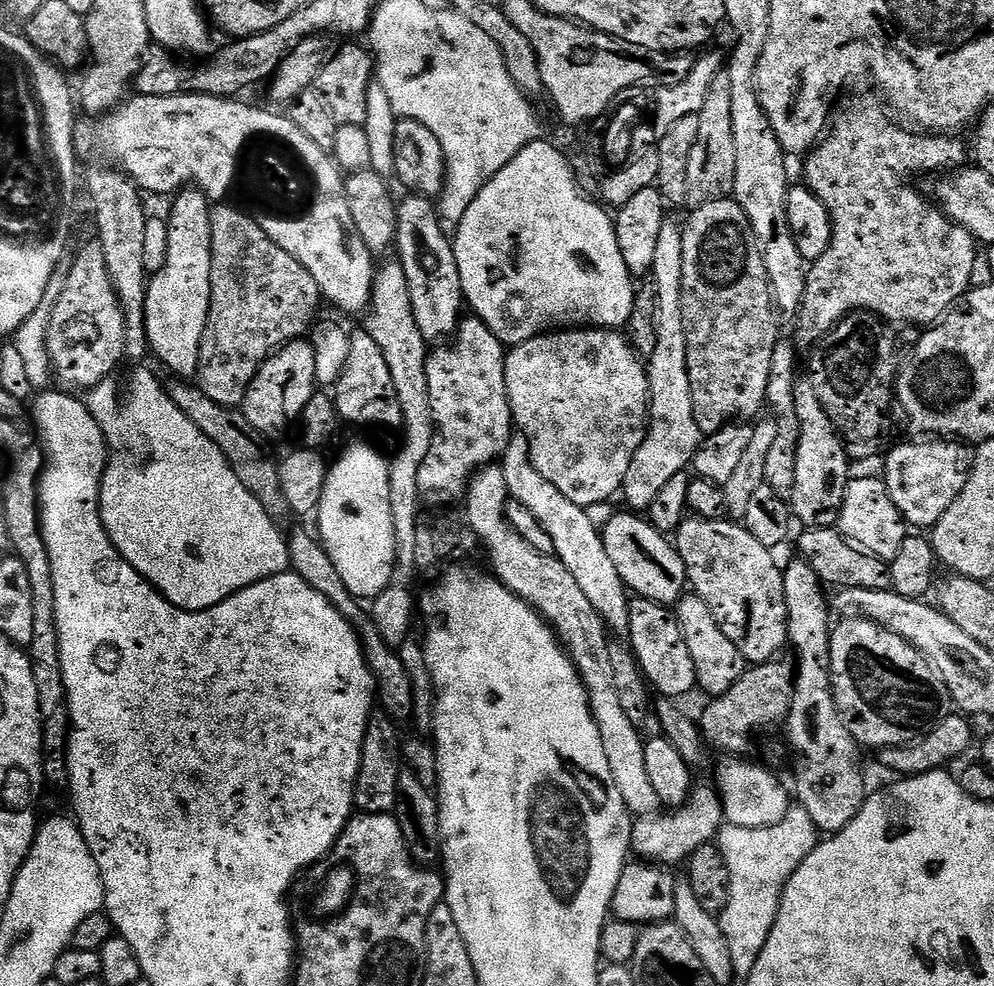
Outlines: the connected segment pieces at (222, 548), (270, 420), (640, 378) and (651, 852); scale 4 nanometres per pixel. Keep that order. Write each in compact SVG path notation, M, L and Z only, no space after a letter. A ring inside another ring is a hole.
M148 368L138 369L128 384L128 397L125 398L124 404L116 401L114 381L112 378L103 380L97 388L91 389L86 396L86 407L92 412L92 417L99 422L110 449L108 463L104 469L104 480L100 484L100 517L104 520L104 528L108 531L109 538L124 555L124 559L129 560L165 600L169 600L175 608L183 608L185 612L205 612L207 608L221 604L228 596L257 584L259 580L289 571L288 540L276 529L279 528L277 521L268 515L266 509L258 502L258 498L254 498L254 494L250 494L250 490L246 490L242 482L238 482L222 450L218 450L218 446L214 446L214 442L210 442L210 438L206 438L206 434L202 434L202 430L198 430L198 426L194 426L194 422L190 422L190 418L182 414L182 410L178 410L178 406L174 406L171 395L156 381L155 374Z
M307 339L291 340L277 348L268 357L263 366L254 374L250 386L244 395L242 411L245 418L265 434L280 432L299 421L302 410L306 410L306 402L315 396L318 383L315 376L314 350Z
M580 326L575 330L548 330L539 336L530 338L526 342L515 345L505 355L506 362L506 386L508 387L508 405L512 408L512 419L519 435L526 437L530 446L530 454L538 474L550 482L550 486L558 486L570 502L574 502L579 508L591 509L591 504L600 504L608 500L612 495L619 493L624 486L626 470L630 470L630 462L642 446L646 425L648 423L648 369L645 361L637 356L627 335L623 331L611 328L593 328L591 326Z
M697 787L689 797L687 803L683 805L677 812L659 812L650 815L637 817L630 828L630 848L638 852L639 857L648 859L649 861L664 865L685 863L690 857L699 853L704 847L707 847L719 833L723 827L723 804L719 799L719 795L711 788Z

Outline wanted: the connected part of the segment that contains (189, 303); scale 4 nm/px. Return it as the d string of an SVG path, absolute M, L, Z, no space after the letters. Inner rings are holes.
M184 190L179 193L175 197L177 198L176 201L173 202L172 204L172 213L169 214L168 216L168 237L165 238L164 240L164 265L161 266L160 269L157 270L156 273L153 274L151 273L150 279L148 280L148 293L146 294L146 306L144 307L144 326L143 326L143 331L146 333L146 339L150 345L150 352L151 355L156 355L158 359L161 360L162 363L165 364L166 367L169 368L170 371L172 372L177 372L178 375L177 377L180 378L192 378L195 377L196 375L196 368L200 365L200 343L202 342L202 338L204 337L204 327L206 326L206 322L208 321L208 311L210 310L210 294L212 293L212 283L210 282L210 258L212 257L212 235L210 234L210 201L207 196L204 195L203 192L199 190Z

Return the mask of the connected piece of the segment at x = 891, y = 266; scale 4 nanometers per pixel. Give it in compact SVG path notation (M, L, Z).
M873 96L858 97L848 112L848 120L837 124L835 121L807 157L803 179L822 206L826 206L832 219L832 237L826 252L811 261L804 278L798 313L800 325L796 328L796 336L804 344L815 345L823 340L845 316L854 312L871 312L892 326L931 326L972 288L970 273L974 271L978 241L962 225L949 220L935 203L924 201L912 185L915 176L927 172L944 174L965 167L963 142L952 134L917 134L907 127L899 128L890 117L884 116L885 105Z

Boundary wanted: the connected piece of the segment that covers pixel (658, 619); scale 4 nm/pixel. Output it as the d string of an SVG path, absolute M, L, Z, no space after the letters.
M643 598L637 599L628 609L627 630L627 635L632 636L630 647L640 664L641 672L644 673L645 681L655 691L657 688L664 698L684 696L691 688L697 687L694 662L690 658L690 650L686 650L679 619L668 612L671 611L663 604L653 604Z

